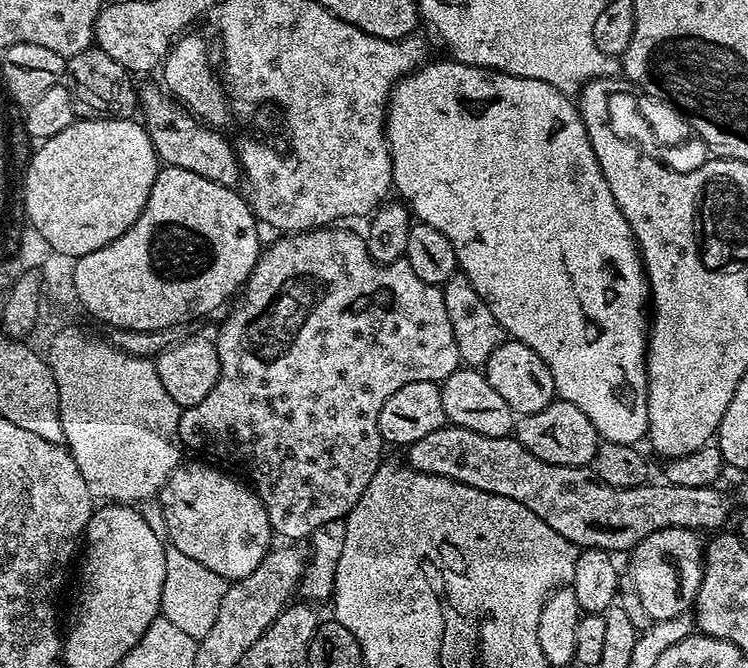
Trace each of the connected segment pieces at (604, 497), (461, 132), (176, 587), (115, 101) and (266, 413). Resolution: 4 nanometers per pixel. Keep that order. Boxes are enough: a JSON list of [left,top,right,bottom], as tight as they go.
[[406,426,732,554],[386,58,650,446],[160,543,229,637],[66,46,138,120],[178,226,462,542]]

